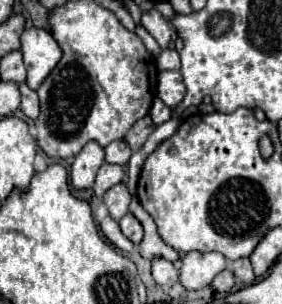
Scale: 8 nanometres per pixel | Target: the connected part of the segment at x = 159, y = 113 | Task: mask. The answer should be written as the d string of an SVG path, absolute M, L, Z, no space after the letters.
M155 98L155 100L153 100L153 106L151 106L151 110L149 110L149 116L153 118L155 124L163 124L163 122L167 122L167 120L171 118L171 108L165 106L159 98Z

